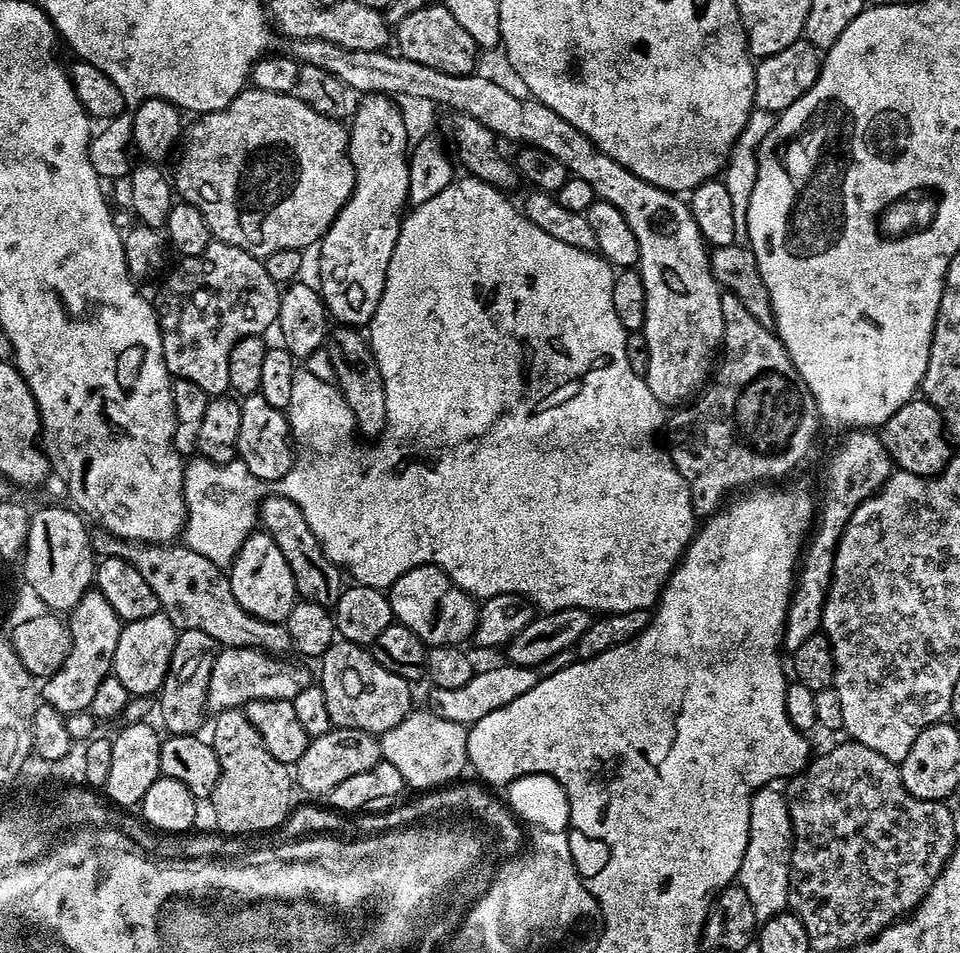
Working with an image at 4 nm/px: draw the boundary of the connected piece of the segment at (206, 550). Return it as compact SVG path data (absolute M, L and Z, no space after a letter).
M207 457L191 459L184 470L183 496L187 516L182 538L185 547L226 568L236 559L242 542L258 522L261 501L271 493L271 485L250 473L246 464L233 458L219 464Z

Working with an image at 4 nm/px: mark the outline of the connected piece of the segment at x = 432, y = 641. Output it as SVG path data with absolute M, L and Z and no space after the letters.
M419 564L411 568L393 582L386 595L395 623L414 630L426 646L463 645L463 640L471 637L476 625L477 601L433 564Z

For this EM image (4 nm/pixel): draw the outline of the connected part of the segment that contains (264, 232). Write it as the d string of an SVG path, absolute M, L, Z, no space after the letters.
M251 86L245 87L243 92L239 92L226 106L217 112L203 113L192 124L192 129L187 129L182 140L182 147L179 149L180 161L176 164L176 176L174 172L174 192L183 203L196 206L202 212L202 218L206 218L206 226L210 226L210 234L213 240L221 240L230 246L238 246L238 250L246 250L251 256L263 258L274 254L274 250L290 250L298 248L308 250L308 247L315 245L324 236L324 232L342 210L342 206L350 198L354 190L354 166L350 162L348 153L348 128L339 120L331 120L318 110L306 106L294 94L270 94L266 90L258 90Z

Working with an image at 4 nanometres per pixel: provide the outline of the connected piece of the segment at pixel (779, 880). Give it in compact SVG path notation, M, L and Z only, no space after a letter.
M765 786L752 795L750 802L750 834L746 854L742 858L738 883L754 906L757 921L763 922L788 908L788 883L792 865L792 819L788 813L788 797L776 786Z

